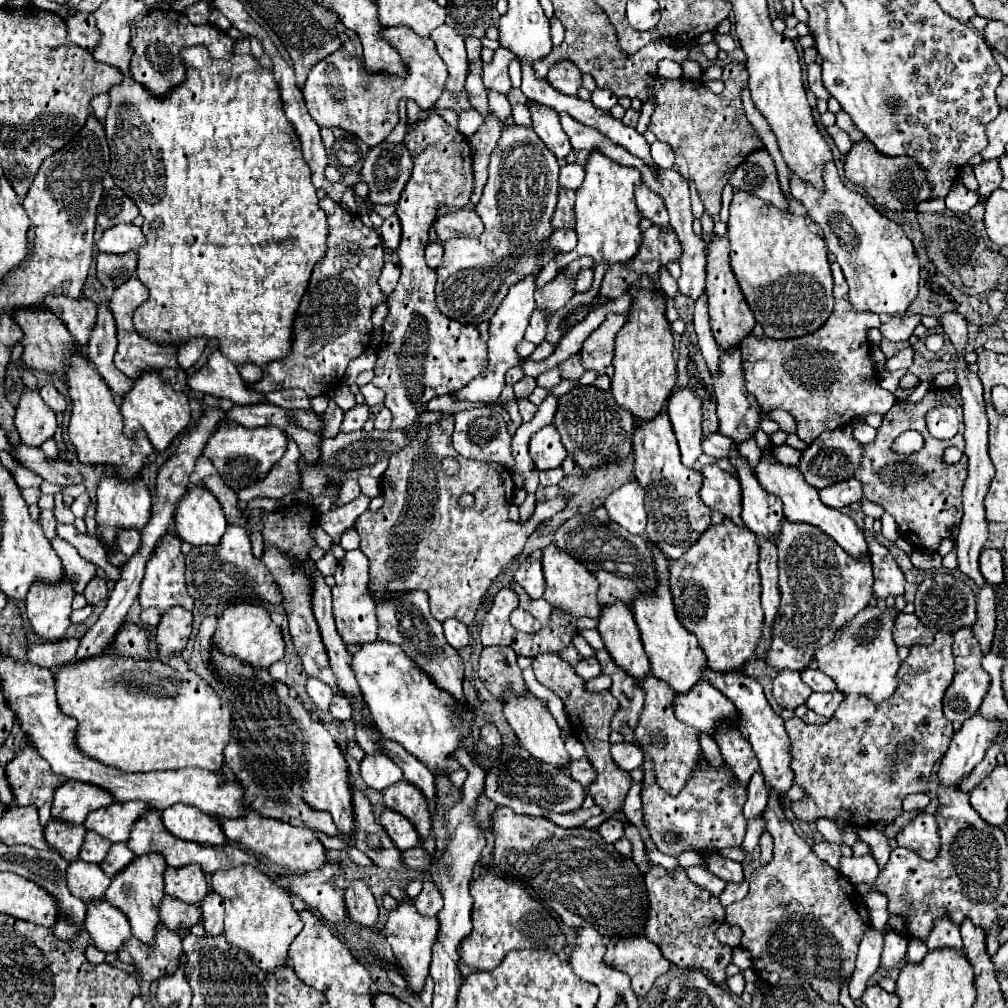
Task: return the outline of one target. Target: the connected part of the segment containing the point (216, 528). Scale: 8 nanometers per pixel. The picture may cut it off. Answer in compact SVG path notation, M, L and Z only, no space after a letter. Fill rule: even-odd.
M192 488L176 504L176 532L192 546L218 546L226 532L226 518L220 502L206 488Z

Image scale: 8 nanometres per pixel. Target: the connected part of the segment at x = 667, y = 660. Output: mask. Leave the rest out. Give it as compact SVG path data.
M650 546L650 550L656 560L658 588L656 588L656 594L650 598L636 598L632 604L632 610L634 610L636 624L640 628L646 656L652 666L652 674L658 680L666 682L668 686L672 686L678 694L686 694L688 690L694 688L694 684L698 684L698 680L702 680L702 676L704 676L702 670L706 668L706 654L704 654L700 642L694 638L694 634L690 634L676 618L676 612L672 606L672 594L670 594L670 586L668 586L666 556L662 556L662 552L656 546Z

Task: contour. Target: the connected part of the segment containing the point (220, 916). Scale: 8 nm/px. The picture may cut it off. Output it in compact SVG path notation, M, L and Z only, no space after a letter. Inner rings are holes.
M210 892L202 902L202 922L204 922L204 930L206 936L218 936L222 934L222 924L224 924L224 904L222 898L214 892Z

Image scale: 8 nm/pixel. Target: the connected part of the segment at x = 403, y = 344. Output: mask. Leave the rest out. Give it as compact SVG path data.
M432 114L428 120L418 122L416 126L408 128L404 138L408 152L412 154L414 168L412 176L402 190L402 196L396 206L396 216L402 226L402 242L398 248L398 266L400 266L400 280L396 290L388 296L388 318L382 324L382 346L378 350L378 360L374 366L374 380L372 384L384 390L384 406L392 412L392 426L390 430L408 430L408 426L418 422L418 416L426 412L426 404L444 394L454 394L462 390L470 380L474 380L486 368L486 342L480 340L476 326L460 324L446 318L438 306L434 296L436 286L436 270L428 268L424 260L424 248L428 244L428 230L440 206L448 208L466 208L472 194L472 150L458 130L450 128L440 114Z

